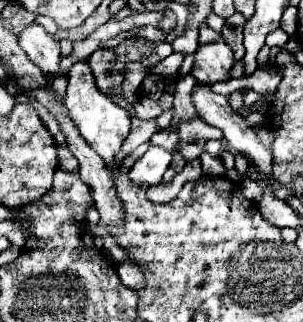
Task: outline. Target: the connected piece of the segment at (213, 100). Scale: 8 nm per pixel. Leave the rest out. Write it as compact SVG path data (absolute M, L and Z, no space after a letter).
M198 85L198 87L194 87L194 91L192 91L192 103L194 103L194 107L196 107L198 113L200 113L200 117L202 117L206 123L210 123L210 125L222 129L224 139L228 141L228 145L230 145L234 151L238 151L238 153L242 153L244 157L248 157L248 159L252 161L252 165L254 165L258 171L262 171L264 175L272 177L272 165L274 165L272 151L270 151L270 149L260 141L260 137L248 127L248 123L244 121L244 117L232 111L232 107L228 105L228 99L226 99L224 95L212 93L206 85Z

